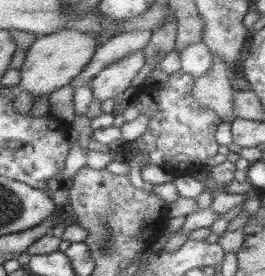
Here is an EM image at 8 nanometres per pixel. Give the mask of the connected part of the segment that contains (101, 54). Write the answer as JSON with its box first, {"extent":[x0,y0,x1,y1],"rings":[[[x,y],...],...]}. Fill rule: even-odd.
{"extent":[71,30,152,90],"rings":[[[134,30],[131,32],[117,33],[105,40],[96,48],[95,54],[89,63],[85,65],[85,70],[73,78],[71,87],[77,90],[87,83],[91,83],[94,76],[105,70],[109,64],[113,64],[130,54],[135,54],[149,44],[152,32],[150,30]]]}

